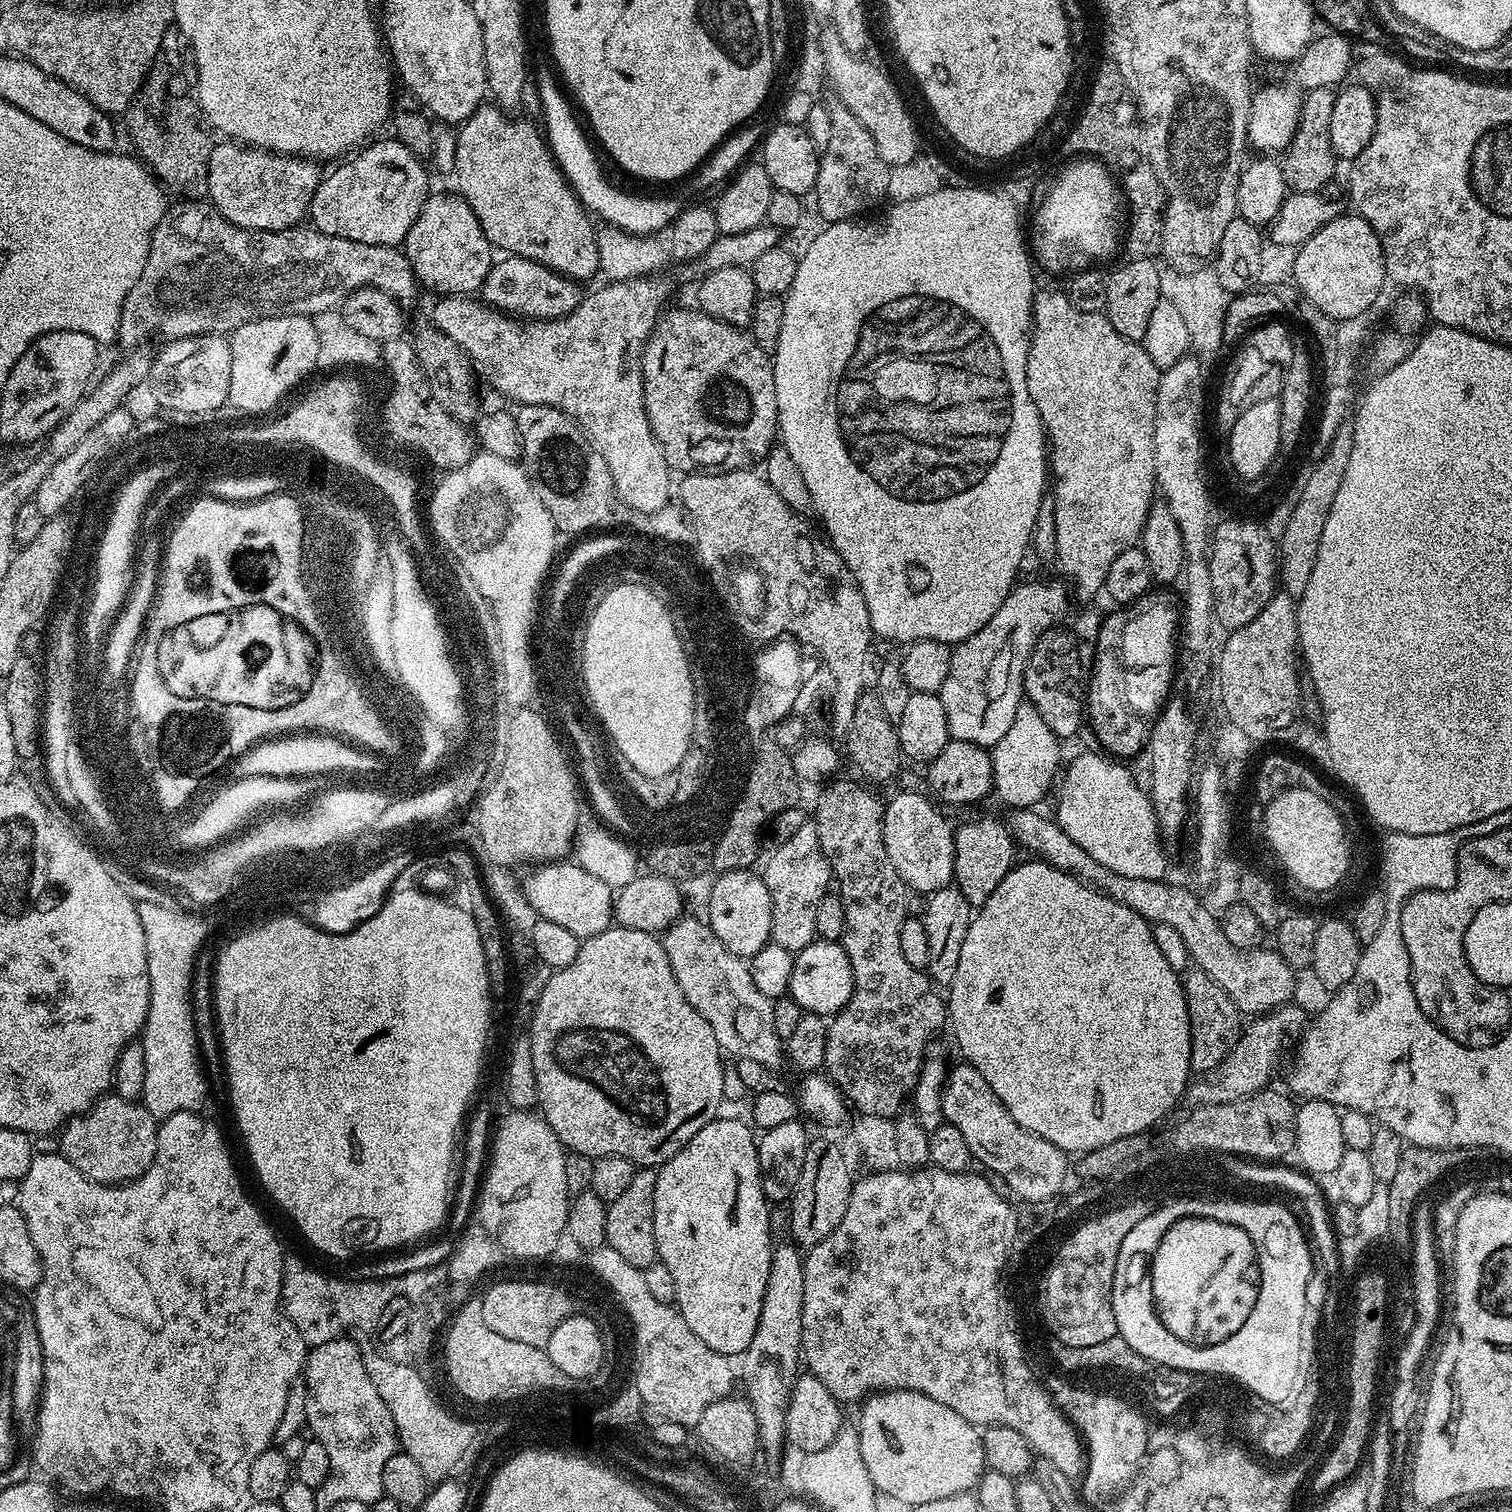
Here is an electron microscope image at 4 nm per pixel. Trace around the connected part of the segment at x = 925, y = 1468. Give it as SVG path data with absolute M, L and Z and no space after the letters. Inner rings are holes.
M878 1392L867 1397L862 1407L858 1412L862 1460L877 1493L915 1506L973 1491L980 1483L986 1471L981 1433L950 1406L917 1392Z

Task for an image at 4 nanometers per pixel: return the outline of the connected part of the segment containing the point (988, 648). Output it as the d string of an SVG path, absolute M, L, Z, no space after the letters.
M1060 582L1051 588L1043 588L1037 583L1023 592L1020 586L998 606L998 614L970 638L952 648L950 674L942 682L939 698L942 710L946 710L948 735L953 740L970 742L980 748L992 749L998 738L1006 735L1014 710L1025 699L1024 667L1042 634L1042 629L1050 620L1065 613L1065 591Z

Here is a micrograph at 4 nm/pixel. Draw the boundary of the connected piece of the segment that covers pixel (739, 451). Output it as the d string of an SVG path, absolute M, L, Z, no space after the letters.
M695 307L676 308L673 312L665 311L652 327L648 341L644 344L644 353L640 356L640 369L644 375L644 409L646 418L650 422L650 430L660 444L669 469L680 471L680 474L693 472L734 472L738 468L751 469L759 465L768 451L778 440L778 425L776 422L776 391L774 390L774 370L769 353L763 352L752 341L751 335L743 328L734 328L714 318L710 314L701 312Z

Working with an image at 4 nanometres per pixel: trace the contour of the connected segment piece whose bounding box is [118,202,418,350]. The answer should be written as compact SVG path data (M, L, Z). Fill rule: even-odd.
M176 202L173 208L171 205L165 211L162 222L158 222L158 226L150 238L150 254L146 258L146 266L142 266L142 274L138 278L138 282L134 282L133 288L130 289L130 294L126 294L126 302L120 319L118 340L119 343L122 342L126 347L132 348L128 350L136 350L139 349L136 348L139 344L144 344L147 340L154 339L156 335L161 336L161 341L167 342L169 340L190 338L191 336L223 336L231 334L235 328L242 326L246 322L266 318L267 316L307 316L316 318L319 312L328 312L332 307L335 309L352 292L366 287L377 288L399 302L406 302L415 294L416 288L418 289L418 281L414 270L410 266L408 257L396 246L370 246L366 242L350 242L350 238L334 238L330 234L322 234L311 226L297 226L286 230L278 230L277 232L250 230L242 226L234 226L234 222L227 220L219 210L212 207L211 203Z

